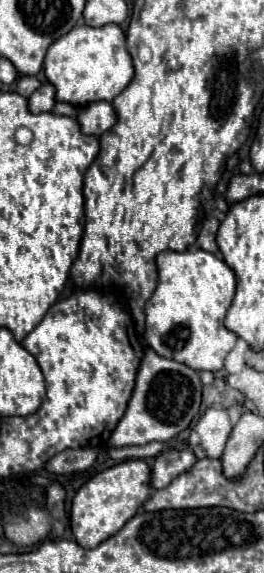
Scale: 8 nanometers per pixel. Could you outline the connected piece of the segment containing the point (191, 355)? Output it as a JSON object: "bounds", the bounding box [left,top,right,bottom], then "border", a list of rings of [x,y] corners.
{"bounds":[145,249,237,371],"border":[[[203,249],[159,253],[157,289],[145,305],[145,339],[161,357],[185,363],[195,371],[219,371],[237,335],[223,325],[225,311],[235,295],[235,273],[227,263]]]}

